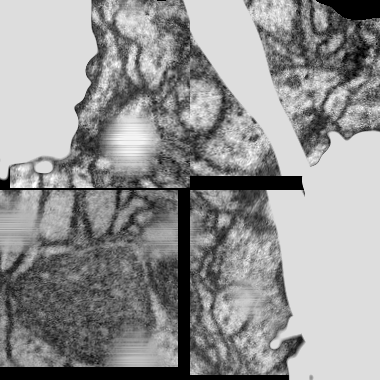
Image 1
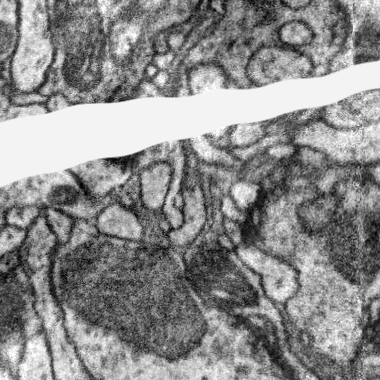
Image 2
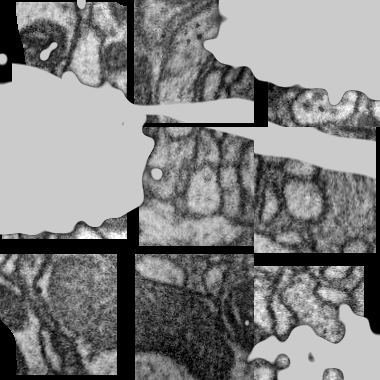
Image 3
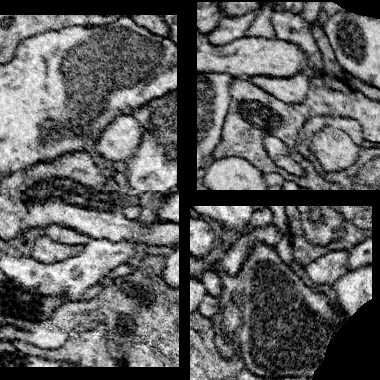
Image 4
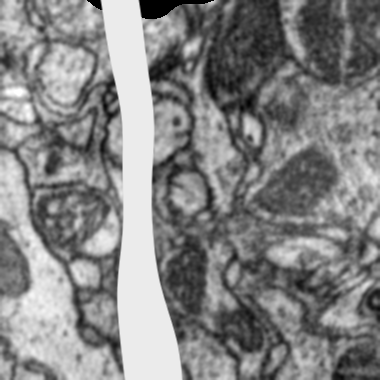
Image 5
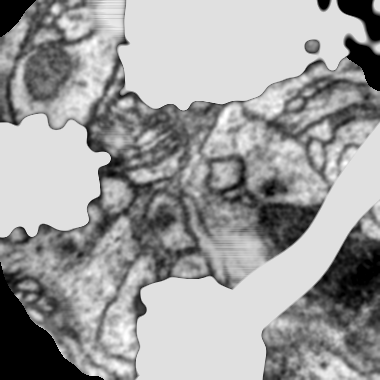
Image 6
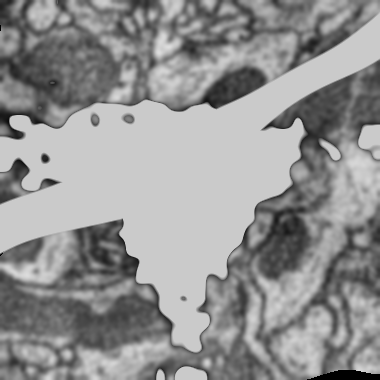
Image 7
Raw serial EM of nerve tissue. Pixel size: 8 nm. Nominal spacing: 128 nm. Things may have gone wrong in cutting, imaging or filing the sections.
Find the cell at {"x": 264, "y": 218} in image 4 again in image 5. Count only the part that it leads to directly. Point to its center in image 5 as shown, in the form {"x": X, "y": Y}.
{"x": 161, "y": 85}

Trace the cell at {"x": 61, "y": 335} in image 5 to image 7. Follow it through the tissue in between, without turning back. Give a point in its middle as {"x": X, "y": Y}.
{"x": 42, "y": 253}

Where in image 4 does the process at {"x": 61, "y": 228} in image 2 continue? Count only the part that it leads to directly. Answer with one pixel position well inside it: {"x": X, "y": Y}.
{"x": 229, "y": 29}

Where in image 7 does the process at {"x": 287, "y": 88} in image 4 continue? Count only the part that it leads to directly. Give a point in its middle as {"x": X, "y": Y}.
{"x": 41, "y": 14}

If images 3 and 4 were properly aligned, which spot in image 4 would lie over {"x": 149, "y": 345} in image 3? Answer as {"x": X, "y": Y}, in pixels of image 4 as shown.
{"x": 49, "y": 79}

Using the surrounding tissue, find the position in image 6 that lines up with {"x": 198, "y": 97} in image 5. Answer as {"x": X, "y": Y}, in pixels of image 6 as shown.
{"x": 299, "y": 106}

